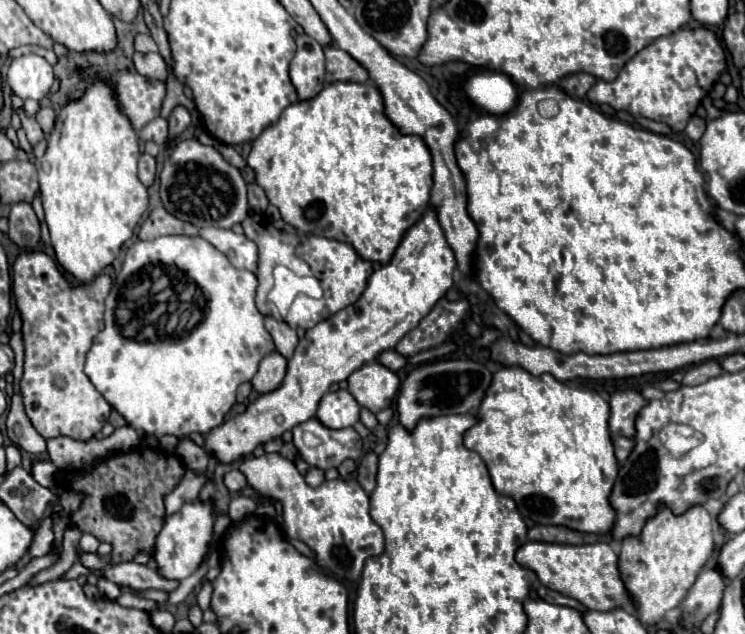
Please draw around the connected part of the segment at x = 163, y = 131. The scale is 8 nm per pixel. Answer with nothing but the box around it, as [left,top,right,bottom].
[138,117,168,145]

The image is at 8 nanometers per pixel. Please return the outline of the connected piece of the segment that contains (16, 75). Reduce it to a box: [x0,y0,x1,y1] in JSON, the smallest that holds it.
[6,53,54,99]

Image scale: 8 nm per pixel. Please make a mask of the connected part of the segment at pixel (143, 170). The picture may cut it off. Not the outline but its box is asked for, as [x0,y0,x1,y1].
[138,153,156,187]

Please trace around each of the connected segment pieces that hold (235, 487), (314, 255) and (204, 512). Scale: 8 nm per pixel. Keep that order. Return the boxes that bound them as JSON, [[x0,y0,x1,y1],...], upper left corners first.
[[224,469,246,493],[244,215,372,329],[152,501,212,581]]

